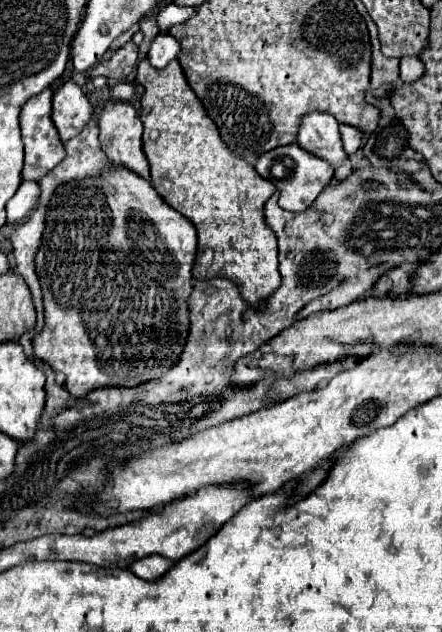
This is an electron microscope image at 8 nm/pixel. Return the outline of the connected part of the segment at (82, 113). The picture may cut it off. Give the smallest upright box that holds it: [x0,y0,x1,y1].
[53,82,93,142]

